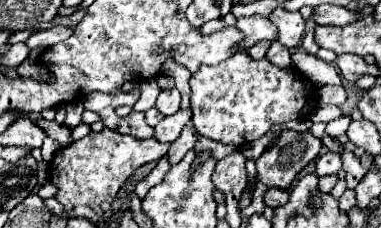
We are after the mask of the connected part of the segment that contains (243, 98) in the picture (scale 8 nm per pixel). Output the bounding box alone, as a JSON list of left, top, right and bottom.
[191,51,317,147]

